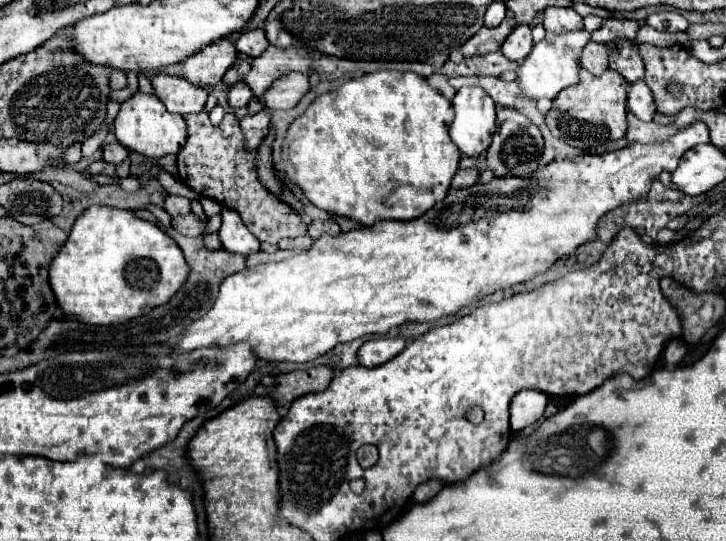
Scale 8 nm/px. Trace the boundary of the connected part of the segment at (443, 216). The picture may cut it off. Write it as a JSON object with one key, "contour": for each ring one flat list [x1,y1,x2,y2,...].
{"contour":[[697,121,657,145,625,145,601,155,551,161,527,177,493,177,489,183,451,189,443,201,413,221,379,221,373,227,359,227,337,237,323,235,301,255,229,275,221,283,215,305,205,317,189,325,177,339,173,353,251,341,255,343,255,355,263,361,305,363,325,355,339,343,349,343,363,335,379,335,401,323,437,321,453,315,497,289,531,281,557,259,571,255,587,241,595,241,597,223,605,213,647,197,659,173,673,173,681,155,701,143,709,143,709,129]]}

